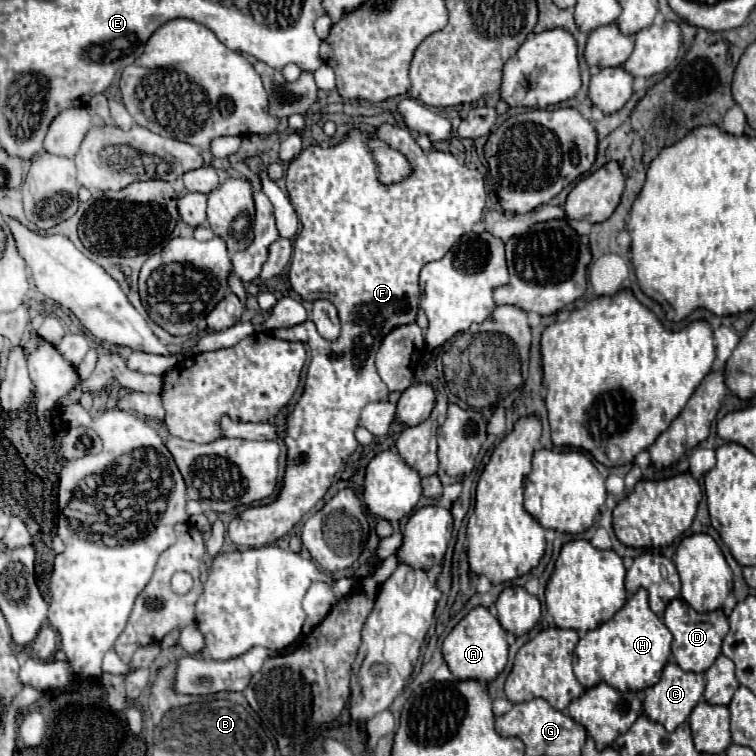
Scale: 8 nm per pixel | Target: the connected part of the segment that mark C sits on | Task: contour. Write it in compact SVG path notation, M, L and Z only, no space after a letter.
M671 661L665 665L661 679L643 691L643 709L651 721L661 723L667 731L675 731L683 721L687 721L693 707L703 699L703 691L705 691L703 673L691 673L691 671L685 673L677 663Z

